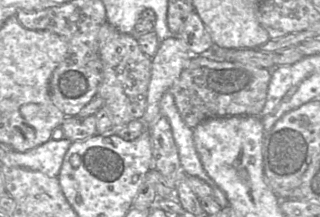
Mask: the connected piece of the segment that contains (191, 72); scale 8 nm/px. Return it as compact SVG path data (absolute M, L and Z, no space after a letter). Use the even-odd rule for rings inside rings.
M193 56L169 90L181 118L191 129L205 120L227 116L258 116L267 98L272 70L237 61Z

